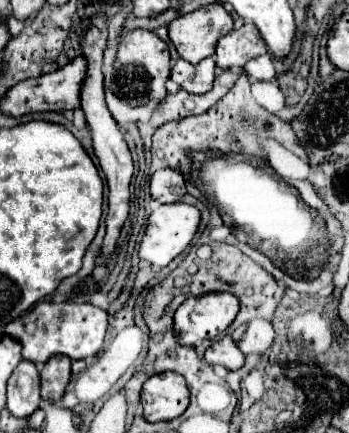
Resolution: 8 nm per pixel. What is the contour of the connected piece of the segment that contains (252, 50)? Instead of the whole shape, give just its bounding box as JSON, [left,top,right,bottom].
[216,23,268,69]

